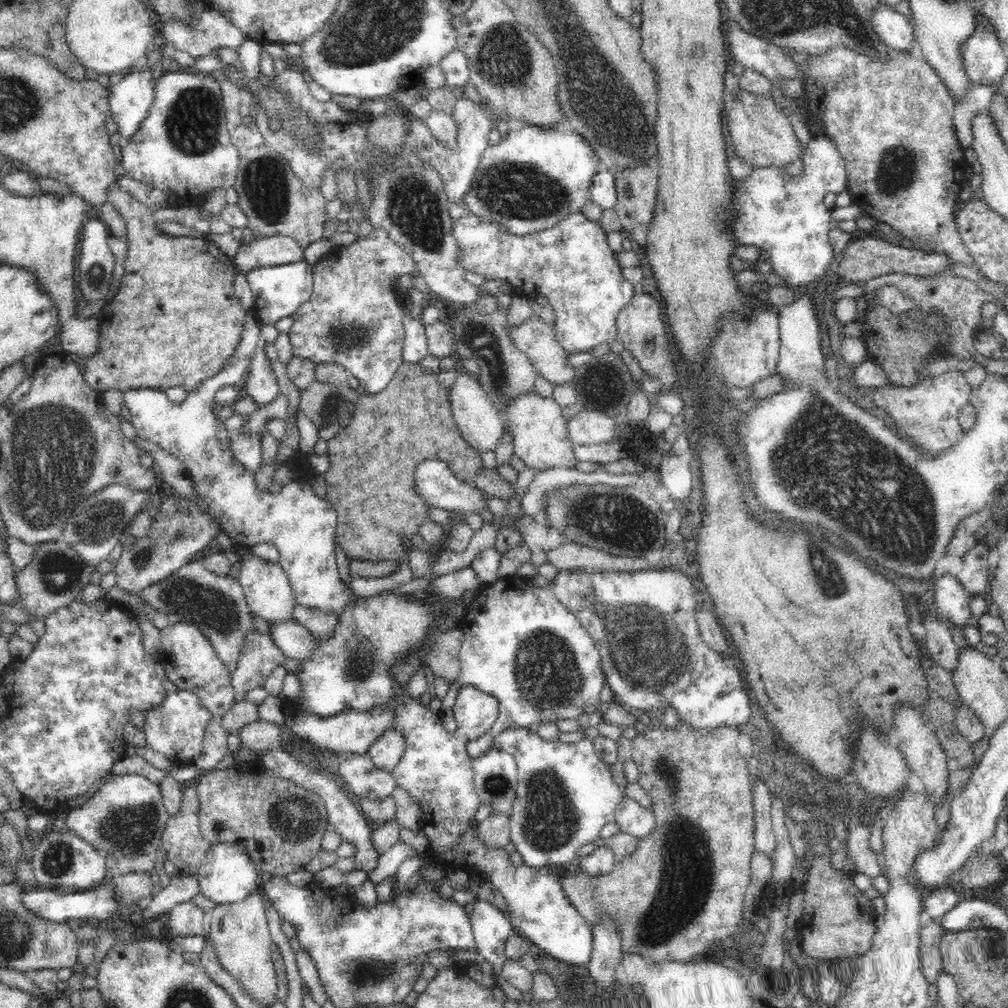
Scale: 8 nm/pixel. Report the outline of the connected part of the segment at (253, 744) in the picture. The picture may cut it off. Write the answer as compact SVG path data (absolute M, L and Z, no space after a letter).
M258 719L256 722L246 724L238 732L242 749L261 755L269 750L281 748L281 727L271 721Z

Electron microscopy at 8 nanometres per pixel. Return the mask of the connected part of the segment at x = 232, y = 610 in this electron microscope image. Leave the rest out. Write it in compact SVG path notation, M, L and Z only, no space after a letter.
M197 558L160 582L146 586L138 595L142 602L148 601L156 610L166 614L171 624L187 622L196 625L208 637L216 656L227 670L232 673L236 668L244 634L254 630L253 612L247 605L243 588L237 579L210 573L200 558Z

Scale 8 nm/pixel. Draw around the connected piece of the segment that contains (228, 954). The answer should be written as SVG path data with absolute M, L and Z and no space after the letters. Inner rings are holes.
M258 892L250 893L248 898L242 902L227 905L217 905L207 914L210 938L216 949L216 955L220 961L220 965L226 968L227 972L238 984L252 997L252 1001L256 1001L256 1005L268 1006L270 1002L276 1002L277 982L274 964L270 955L272 954L273 941L269 932L269 924L267 922L267 912L265 911L265 900Z

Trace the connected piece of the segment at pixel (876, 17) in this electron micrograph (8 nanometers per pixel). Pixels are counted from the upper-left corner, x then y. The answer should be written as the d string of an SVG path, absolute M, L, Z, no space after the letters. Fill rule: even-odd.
M880 2L879 8L871 17L871 22L881 42L889 49L910 50L913 29L910 28L908 18L896 12L895 8Z

